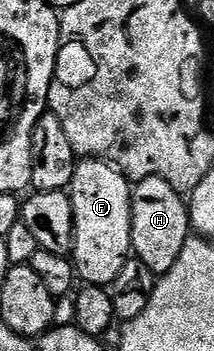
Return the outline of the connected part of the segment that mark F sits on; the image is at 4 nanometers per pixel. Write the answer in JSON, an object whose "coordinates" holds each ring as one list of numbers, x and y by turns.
{"coordinates":[[84,160,77,165,70,187,76,221,74,265,79,281,111,287,132,254,132,186,111,162]]}

